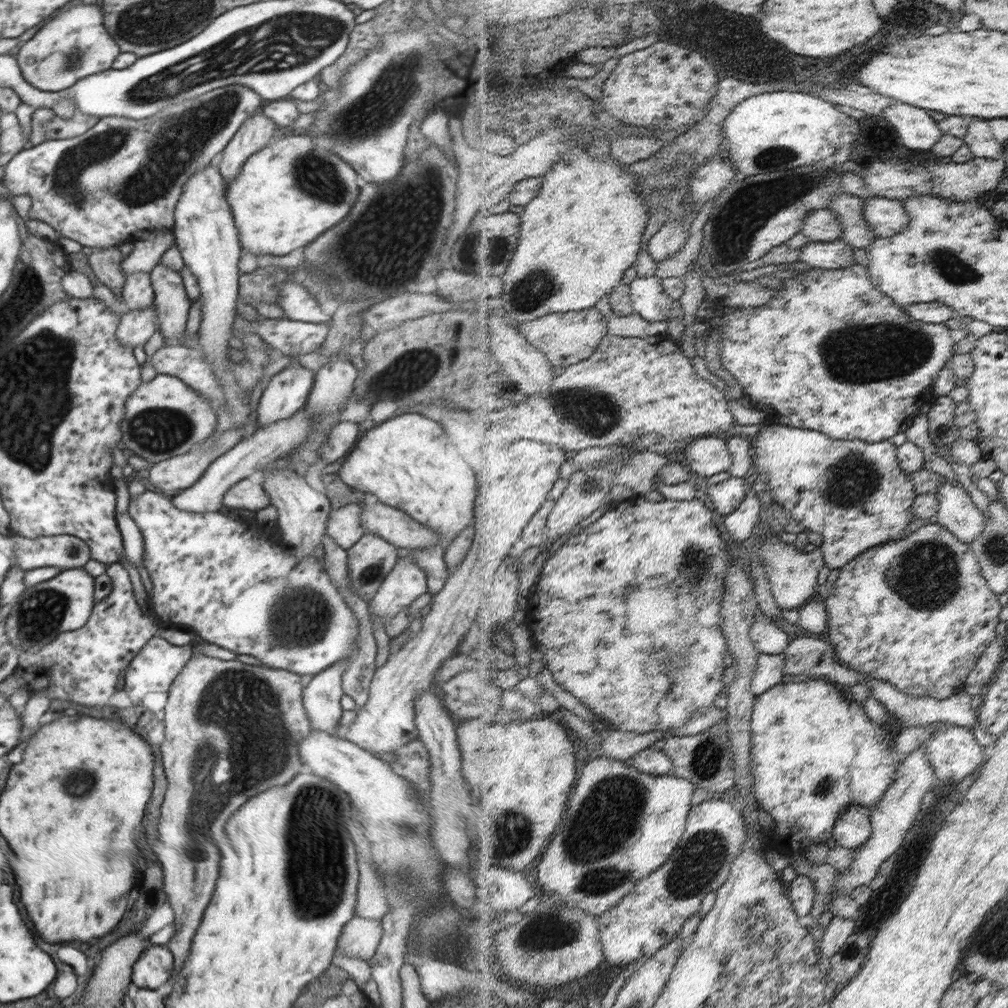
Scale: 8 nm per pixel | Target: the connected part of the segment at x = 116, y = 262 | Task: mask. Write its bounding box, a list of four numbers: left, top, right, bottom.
[87,246,125,300]

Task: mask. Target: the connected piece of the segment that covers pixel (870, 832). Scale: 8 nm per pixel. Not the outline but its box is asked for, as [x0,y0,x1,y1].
[835,805,874,850]

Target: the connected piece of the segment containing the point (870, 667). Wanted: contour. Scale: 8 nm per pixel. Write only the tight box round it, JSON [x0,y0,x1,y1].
[827,522,1002,701]

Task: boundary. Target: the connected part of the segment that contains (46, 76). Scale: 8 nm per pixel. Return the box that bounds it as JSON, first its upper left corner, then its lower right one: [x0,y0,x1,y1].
[13,3,121,92]

